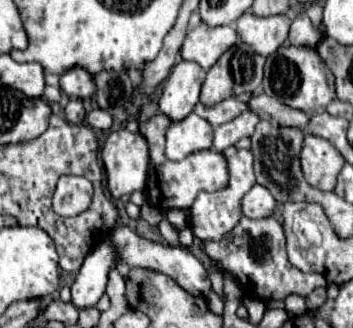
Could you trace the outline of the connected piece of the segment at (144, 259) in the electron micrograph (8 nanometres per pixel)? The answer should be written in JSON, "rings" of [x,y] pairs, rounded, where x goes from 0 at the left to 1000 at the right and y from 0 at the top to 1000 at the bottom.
{"rings":[[[326,686],[312,729],[331,759],[331,777],[337,777],[343,802],[354,802],[365,814],[399,814],[399,820],[428,820],[428,826],[467,832],[484,851],[496,851],[496,863],[507,863],[541,899],[586,899],[598,887],[598,863],[592,863],[586,826],[575,820],[569,796],[552,777],[541,777],[530,759],[479,753],[479,747],[462,753],[462,747],[450,747],[439,735],[394,723],[388,704],[371,698],[365,686]]]}

